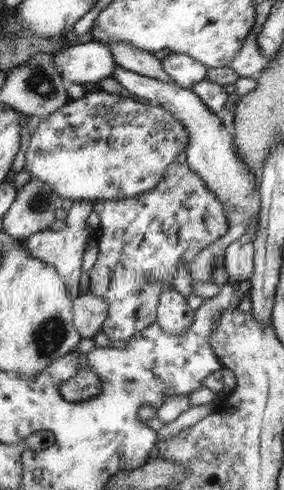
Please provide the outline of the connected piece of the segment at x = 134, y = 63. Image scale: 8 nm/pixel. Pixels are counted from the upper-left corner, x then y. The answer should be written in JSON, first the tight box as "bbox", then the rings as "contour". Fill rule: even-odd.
{"bbox":[108,42,173,82],"contour":[[[109,42],[108,46],[119,67],[162,82],[173,82],[172,77],[163,70],[161,61],[152,53],[135,48],[129,42]]]}

